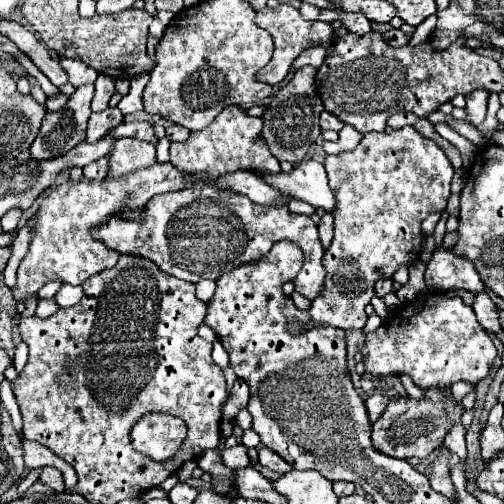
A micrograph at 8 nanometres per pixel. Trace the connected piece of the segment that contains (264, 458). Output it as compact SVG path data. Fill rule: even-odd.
M262 448L260 452L258 452L258 462L264 466L264 468L270 468L270 470L274 470L274 472L278 472L278 474L284 474L284 472L290 472L292 470L292 466L288 464L288 462L284 462L276 452L272 452L270 448Z

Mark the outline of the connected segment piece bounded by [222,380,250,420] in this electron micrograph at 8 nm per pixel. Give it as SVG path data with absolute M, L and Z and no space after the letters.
M236 380L234 386L232 386L232 392L230 392L230 398L228 398L228 402L226 402L224 410L222 410L222 416L228 418L228 420L234 420L238 410L248 404L248 398L250 398L248 384L244 380Z

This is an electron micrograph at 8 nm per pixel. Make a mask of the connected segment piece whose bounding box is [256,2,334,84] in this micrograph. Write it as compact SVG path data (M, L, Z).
M282 2L278 8L262 8L256 12L256 24L264 30L268 30L274 38L274 56L270 60L270 64L266 64L266 68L262 68L256 78L260 82L268 82L268 84L278 84L286 78L290 66L294 64L294 60L308 48L312 46L330 46L332 42L332 26L328 22L320 22L320 20L306 20L302 18L302 14L298 12L298 8L294 8L292 4L286 4Z

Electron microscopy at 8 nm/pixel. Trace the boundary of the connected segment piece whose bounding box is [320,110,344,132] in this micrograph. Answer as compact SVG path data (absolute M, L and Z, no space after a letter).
M326 110L320 114L320 126L322 128L328 128L328 130L340 130L344 124L340 122L340 120L336 120L336 116L332 116L332 114L328 114Z

